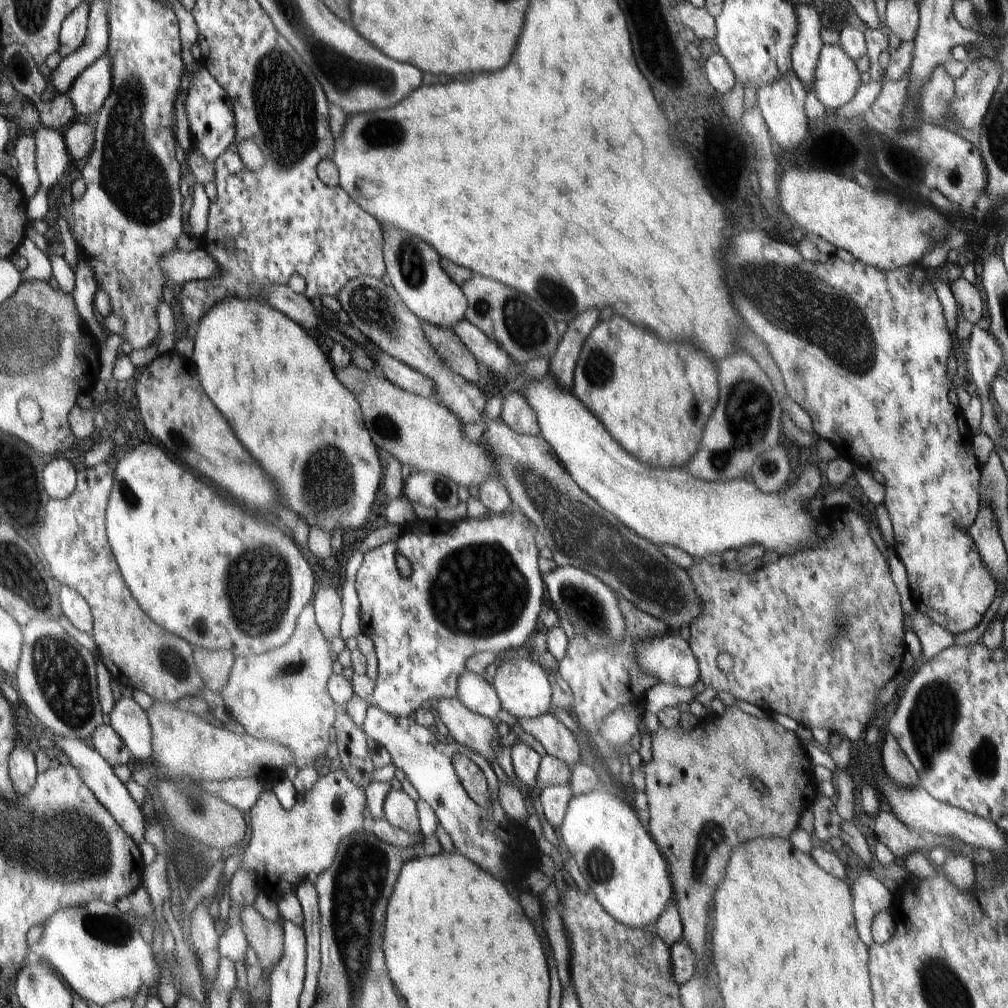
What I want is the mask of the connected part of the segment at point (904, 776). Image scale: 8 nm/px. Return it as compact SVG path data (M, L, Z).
M888 731L883 738L882 764L886 772L903 787L918 787L919 778L914 766L905 756L900 744Z

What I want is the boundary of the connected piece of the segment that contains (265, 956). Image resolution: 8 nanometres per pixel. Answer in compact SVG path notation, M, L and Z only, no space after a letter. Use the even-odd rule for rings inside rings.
M252 905L242 911L241 919L248 944L256 953L261 968L274 968L284 956L284 937L280 923L262 918Z

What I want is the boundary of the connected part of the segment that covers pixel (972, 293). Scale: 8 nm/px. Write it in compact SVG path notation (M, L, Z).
M959 277L949 285L955 301L962 312L962 316L973 325L976 325L984 310L984 300L976 284L970 283L966 278Z

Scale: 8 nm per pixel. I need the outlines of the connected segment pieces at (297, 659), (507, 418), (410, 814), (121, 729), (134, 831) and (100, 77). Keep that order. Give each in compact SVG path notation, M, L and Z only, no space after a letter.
M310 602L299 614L296 630L288 642L259 655L235 657L229 672L228 684L218 693L225 702L228 714L243 726L246 733L288 747L294 755L295 766L303 769L315 765L316 758L322 752L326 752L330 744L330 728L336 720L338 709L327 691L329 676L333 674L333 664L329 642L317 625L315 610Z
M518 391L506 395L499 418L521 435L536 436L541 431L536 411L531 407L527 398Z
M402 788L389 790L383 809L386 815L385 819L392 826L413 835L421 832L416 801Z
M122 697L109 712L110 725L130 754L144 763L151 760L152 729L149 716L133 698Z
M54 735L56 752L62 752L68 756L72 765L84 781L84 784L94 793L94 796L111 812L120 828L137 844L145 841L146 816L141 807L134 802L125 784L114 774L113 767L94 747L86 741Z
M105 54L87 70L83 70L67 92L74 106L75 116L88 117L92 112L98 112L110 94L111 86L111 64Z

